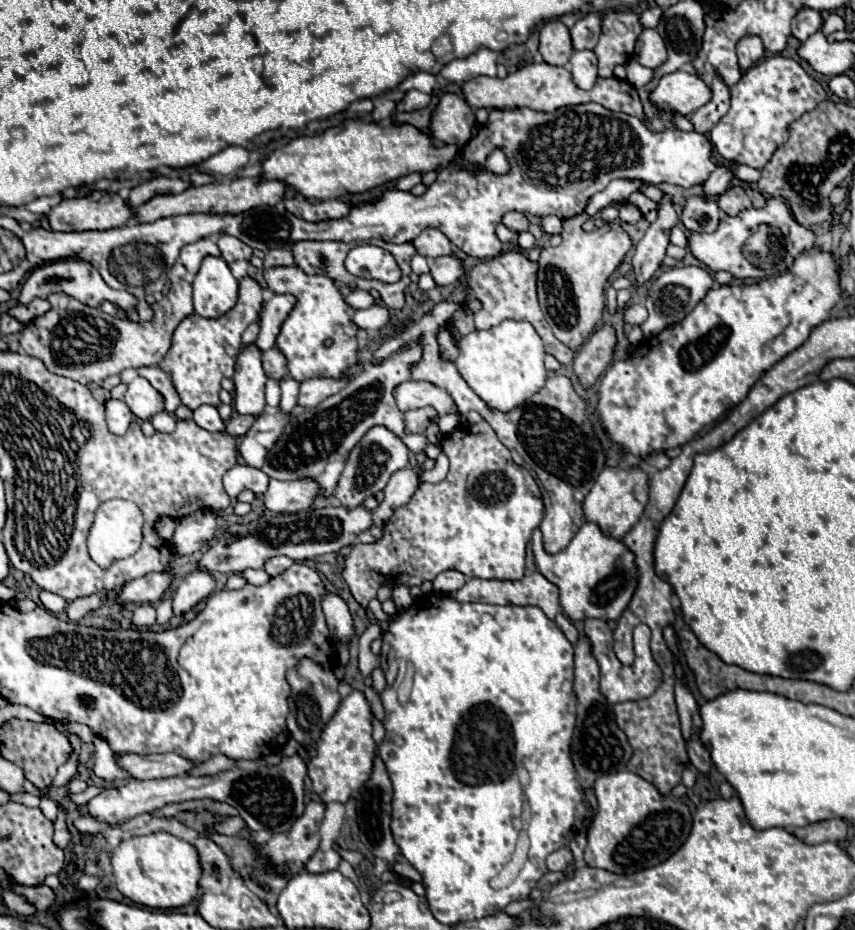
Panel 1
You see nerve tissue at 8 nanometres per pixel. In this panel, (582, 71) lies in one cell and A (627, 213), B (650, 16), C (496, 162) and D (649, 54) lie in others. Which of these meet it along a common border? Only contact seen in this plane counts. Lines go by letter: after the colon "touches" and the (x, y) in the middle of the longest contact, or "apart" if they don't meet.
A: apart
B: apart
C: apart
D: apart

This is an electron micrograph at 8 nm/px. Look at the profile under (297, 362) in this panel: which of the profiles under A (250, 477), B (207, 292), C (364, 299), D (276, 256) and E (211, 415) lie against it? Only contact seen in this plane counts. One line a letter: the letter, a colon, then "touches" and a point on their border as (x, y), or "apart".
A: apart
B: apart
C: touches (348, 304)
D: touches (279, 266)
E: apart

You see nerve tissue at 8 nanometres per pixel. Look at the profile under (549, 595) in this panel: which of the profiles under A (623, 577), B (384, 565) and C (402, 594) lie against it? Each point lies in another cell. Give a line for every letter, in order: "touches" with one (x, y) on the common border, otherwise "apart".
A: touches (552, 583)
B: touches (498, 579)
C: apart

